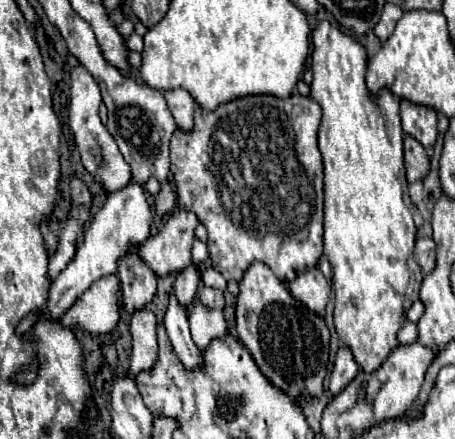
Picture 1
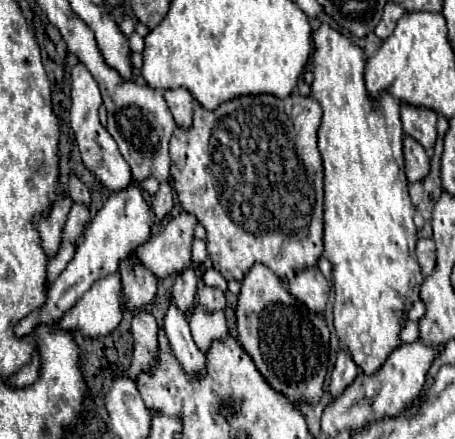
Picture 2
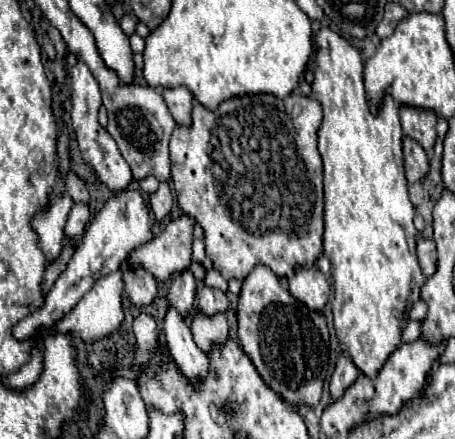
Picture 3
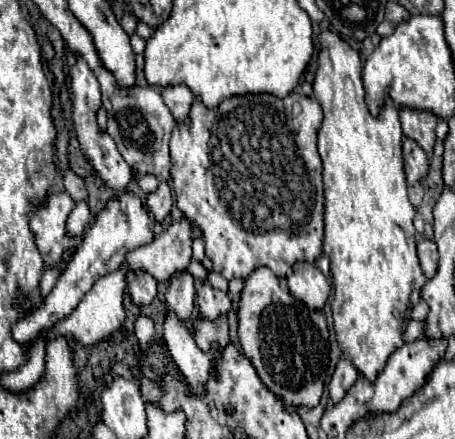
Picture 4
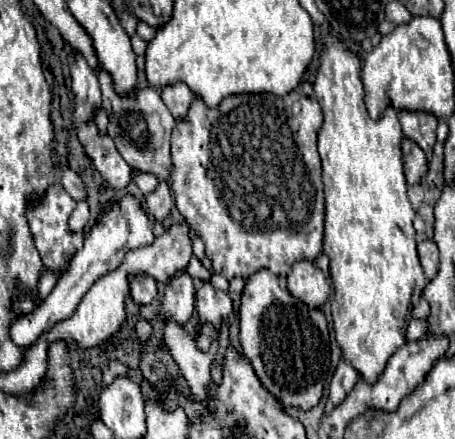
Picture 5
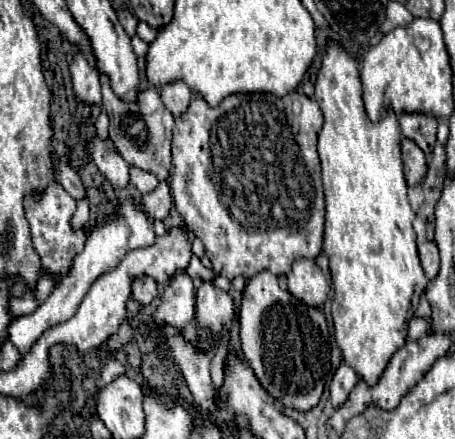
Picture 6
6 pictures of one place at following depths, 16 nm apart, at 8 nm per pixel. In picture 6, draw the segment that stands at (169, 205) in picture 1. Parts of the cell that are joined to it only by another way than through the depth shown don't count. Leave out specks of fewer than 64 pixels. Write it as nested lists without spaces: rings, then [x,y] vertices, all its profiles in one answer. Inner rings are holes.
[[[160,182],[154,192],[144,194],[142,196],[142,206],[144,206],[144,212],[148,212],[150,218],[168,216],[170,208],[172,208],[172,196],[170,196],[168,184],[166,182]]]

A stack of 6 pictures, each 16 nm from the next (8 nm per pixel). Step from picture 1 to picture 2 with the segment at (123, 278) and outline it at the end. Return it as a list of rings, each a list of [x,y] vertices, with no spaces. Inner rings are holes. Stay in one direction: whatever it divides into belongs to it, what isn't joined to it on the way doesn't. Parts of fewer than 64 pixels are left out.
[[[128,254],[118,264],[120,280],[122,280],[122,294],[126,300],[126,310],[144,308],[156,296],[156,276],[132,254]]]

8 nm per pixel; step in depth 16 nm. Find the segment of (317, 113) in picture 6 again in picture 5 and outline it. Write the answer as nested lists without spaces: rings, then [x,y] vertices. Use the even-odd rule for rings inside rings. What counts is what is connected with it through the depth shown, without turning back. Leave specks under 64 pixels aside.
[[[292,91],[283,100],[274,94],[238,94],[222,100],[220,106],[208,108],[200,98],[196,98],[188,110],[186,120],[178,120],[172,130],[172,190],[176,196],[176,206],[192,230],[198,230],[206,244],[206,256],[212,260],[212,270],[232,280],[236,276],[248,278],[260,268],[272,270],[276,276],[288,276],[296,260],[316,260],[322,252],[322,232],[324,232],[324,194],[322,194],[322,166],[316,150],[316,136],[322,126],[322,110],[314,98],[302,92]]]

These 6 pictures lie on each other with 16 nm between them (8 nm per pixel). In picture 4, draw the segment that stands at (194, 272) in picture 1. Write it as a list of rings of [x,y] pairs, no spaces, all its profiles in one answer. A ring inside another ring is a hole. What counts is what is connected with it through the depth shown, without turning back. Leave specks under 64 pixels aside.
[[[188,270],[176,274],[166,292],[166,310],[174,310],[180,320],[188,320],[194,310],[194,278]]]

